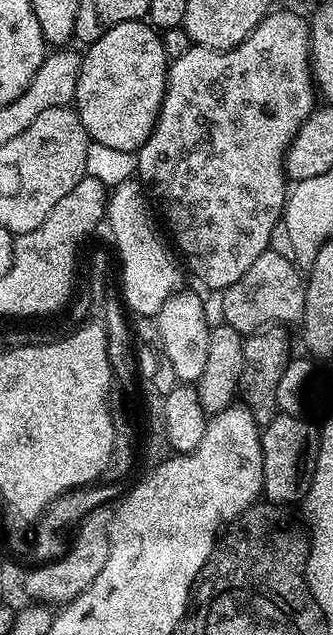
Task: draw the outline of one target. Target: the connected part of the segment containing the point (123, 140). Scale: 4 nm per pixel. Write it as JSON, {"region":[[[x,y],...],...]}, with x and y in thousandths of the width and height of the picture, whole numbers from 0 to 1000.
{"region":[[[429,31],[363,35],[351,41],[330,44],[303,60],[291,60],[291,66],[267,71],[249,88],[249,102],[243,104],[243,117],[231,123],[231,142],[225,143],[225,156],[219,159],[225,176],[243,186],[243,198],[255,198],[264,216],[270,216],[282,225],[300,227],[303,230],[330,230],[339,236],[387,236],[390,239],[414,241],[417,235],[429,231],[432,224],[447,217],[453,206],[465,202],[465,194],[477,184],[477,175],[489,165],[495,142],[502,140],[505,106],[508,96],[495,85],[486,55],[480,55],[468,46],[456,44],[450,36],[432,35]]]}

